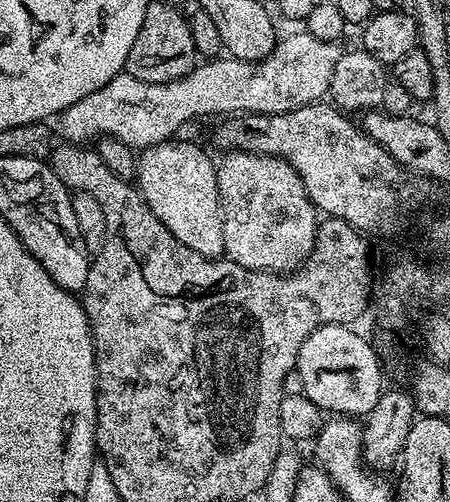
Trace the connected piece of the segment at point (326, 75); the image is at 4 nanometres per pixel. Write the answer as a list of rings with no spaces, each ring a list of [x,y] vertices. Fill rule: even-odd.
[[[300,30],[284,40],[282,37],[264,60],[211,60],[208,64],[200,63],[188,76],[173,82],[141,82],[141,78],[133,78],[124,70],[105,82],[101,90],[93,90],[93,94],[81,98],[79,102],[73,102],[73,106],[59,113],[57,123],[59,132],[63,135],[60,137],[72,144],[86,145],[91,139],[94,141],[96,138],[111,136],[132,150],[142,150],[150,144],[161,144],[172,139],[178,133],[175,131],[182,124],[189,123],[194,116],[215,116],[218,112],[271,116],[275,112],[292,112],[295,108],[322,101],[330,93],[333,66],[337,66],[341,55],[339,47],[334,40],[322,40],[312,32]]]

